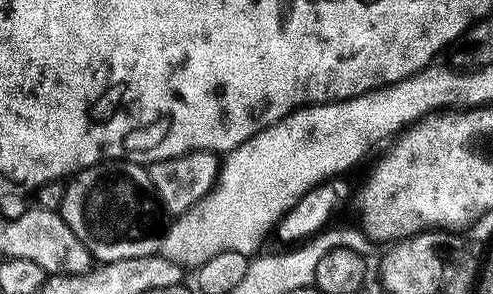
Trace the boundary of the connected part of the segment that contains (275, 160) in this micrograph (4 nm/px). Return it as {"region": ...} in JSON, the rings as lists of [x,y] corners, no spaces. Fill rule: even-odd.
{"region":[[[414,76],[390,84],[387,88],[377,88],[368,94],[342,100],[338,104],[311,104],[305,108],[297,108],[280,122],[268,126],[239,148],[230,151],[221,161],[218,182],[214,189],[192,210],[177,217],[171,228],[169,225],[165,229],[161,255],[172,258],[183,266],[197,266],[221,252],[253,253],[260,236],[268,228],[273,229],[305,192],[334,178],[330,176],[337,172],[348,171],[357,160],[362,160],[369,154],[373,144],[378,144],[389,136],[397,137],[411,124],[427,115],[428,110],[438,110],[438,80],[418,80]]]}

